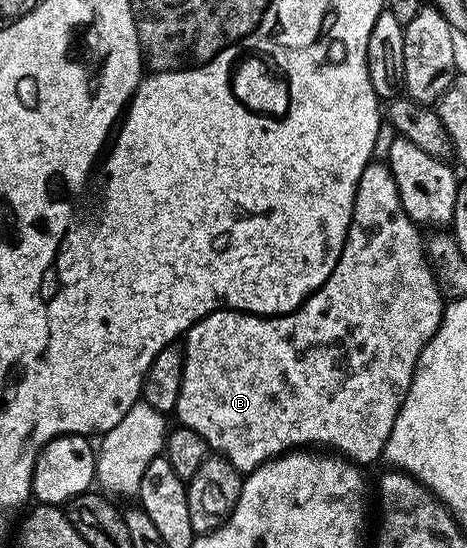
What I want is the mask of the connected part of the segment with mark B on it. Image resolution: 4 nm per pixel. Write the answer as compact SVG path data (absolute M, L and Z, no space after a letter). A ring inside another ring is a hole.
M381 161L371 163L368 169L364 169L364 177L360 177L360 189L356 193L356 209L346 248L342 254L342 263L336 265L336 273L328 277L325 285L310 296L300 310L277 317L245 315L243 311L213 311L184 336L183 383L176 410L178 423L183 428L198 433L211 452L226 459L240 473L254 471L257 467L272 462L273 459L280 459L283 455L289 455L299 449L313 448L310 447L313 443L319 443L322 446L319 448L322 449L333 449L358 465L381 460L386 454L386 446L392 437L392 429L396 425L398 414L402 412L402 406L408 397L410 386L414 384L420 357L426 346L434 340L442 324L444 300L430 268L430 261L426 257L424 235L422 239L421 234L423 235L423 232L418 224L410 220L400 201L400 189L396 189L396 177L391 173L389 166Z

